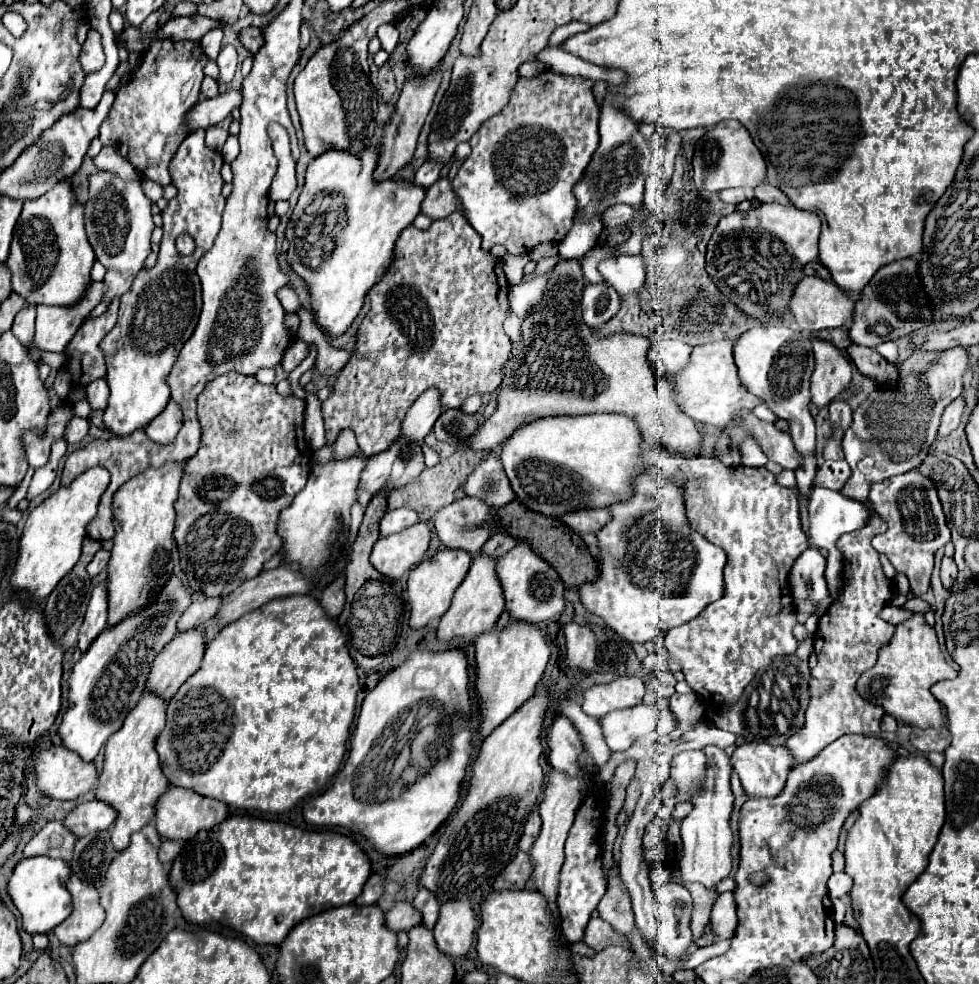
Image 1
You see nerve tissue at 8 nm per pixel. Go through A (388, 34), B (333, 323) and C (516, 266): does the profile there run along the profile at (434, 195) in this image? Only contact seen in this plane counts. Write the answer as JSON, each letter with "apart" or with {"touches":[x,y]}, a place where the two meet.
{"A":"apart","B":{"touches":[422,201]},"C":"apart"}

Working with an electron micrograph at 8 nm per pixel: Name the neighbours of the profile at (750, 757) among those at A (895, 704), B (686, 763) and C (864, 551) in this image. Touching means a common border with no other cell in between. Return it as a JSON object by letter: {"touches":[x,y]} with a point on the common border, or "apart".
{"A":"apart","B":"apart","C":{"touches":[788,753]}}

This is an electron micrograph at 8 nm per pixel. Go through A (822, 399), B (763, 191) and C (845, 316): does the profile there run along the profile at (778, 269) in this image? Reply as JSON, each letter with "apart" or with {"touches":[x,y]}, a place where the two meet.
{"A":"apart","B":{"touches":[776,202]},"C":{"touches":[794,289]}}

